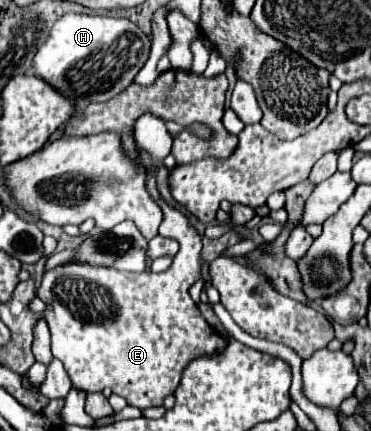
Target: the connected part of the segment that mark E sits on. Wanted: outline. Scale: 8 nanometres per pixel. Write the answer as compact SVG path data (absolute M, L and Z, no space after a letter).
M150 113L141 116L136 122L136 142L152 158L152 166L146 168L146 188L164 212L160 234L174 238L180 244L180 250L174 256L172 266L158 274L156 272L138 274L138 272L120 272L114 268L100 268L100 266L62 264L56 266L54 270L44 272L42 284L38 288L38 298L46 304L44 320L48 322L52 332L52 354L54 358L62 360L72 384L84 392L102 392L104 388L110 388L114 394L126 398L130 406L136 406L140 410L150 406L160 406L164 398L176 390L182 370L190 360L226 348L226 340L214 332L214 328L206 322L196 302L188 294L192 282L200 278L202 236L190 224L190 216L180 208L168 204L156 186L158 162L162 162L170 154L173 142L165 123L160 121L162 120Z

